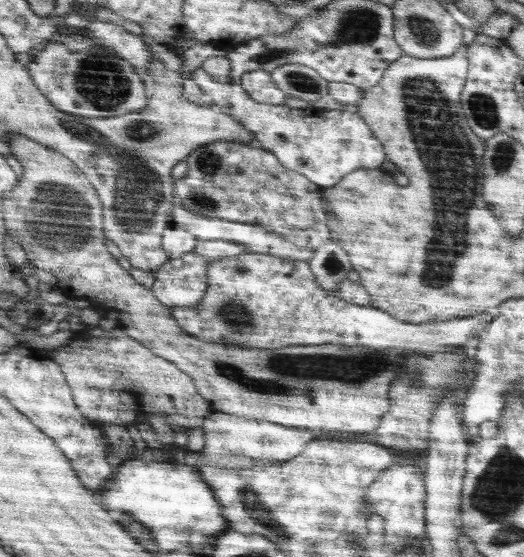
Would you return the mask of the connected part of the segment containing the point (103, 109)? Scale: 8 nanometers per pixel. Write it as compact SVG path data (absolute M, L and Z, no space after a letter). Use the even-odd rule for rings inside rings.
M49 44L35 59L27 61L27 69L50 103L72 117L117 117L148 107L149 88L132 62L123 61L108 50L74 52L62 44Z

